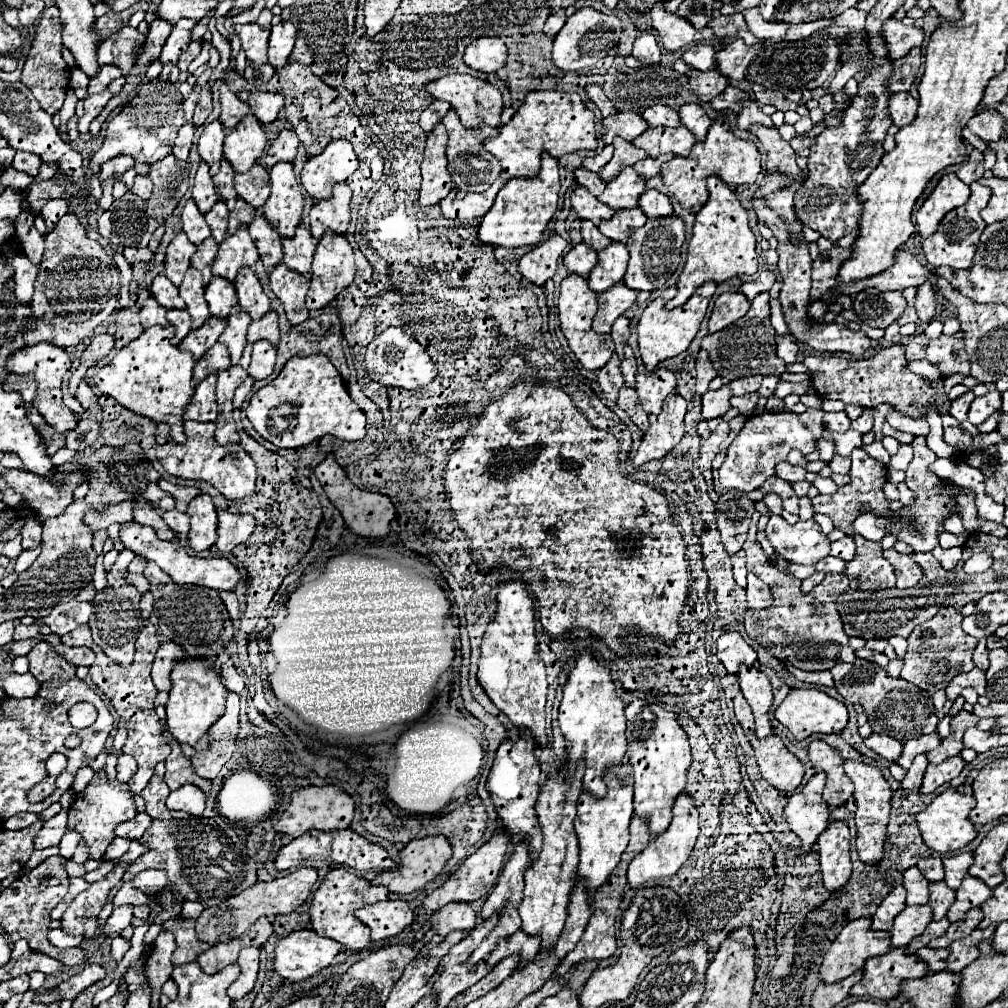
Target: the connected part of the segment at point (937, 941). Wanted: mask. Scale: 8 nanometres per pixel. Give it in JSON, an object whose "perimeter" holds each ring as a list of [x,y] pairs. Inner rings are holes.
{"perimeter":[[[972,908],[972,910],[968,910],[968,914],[966,914],[962,920],[950,924],[950,928],[948,928],[948,932],[946,932],[944,936],[932,938],[928,946],[930,946],[930,948],[948,948],[954,940],[964,938],[964,936],[968,936],[972,930],[976,930],[976,926],[978,926],[980,920],[982,920],[982,910],[980,910],[980,908]]]}

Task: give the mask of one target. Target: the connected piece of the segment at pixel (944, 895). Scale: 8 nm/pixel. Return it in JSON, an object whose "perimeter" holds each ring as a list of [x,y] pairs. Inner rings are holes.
{"perimeter":[[[930,882],[930,900],[928,906],[932,908],[934,920],[942,920],[948,912],[948,908],[954,902],[954,892],[946,886],[946,882]]]}

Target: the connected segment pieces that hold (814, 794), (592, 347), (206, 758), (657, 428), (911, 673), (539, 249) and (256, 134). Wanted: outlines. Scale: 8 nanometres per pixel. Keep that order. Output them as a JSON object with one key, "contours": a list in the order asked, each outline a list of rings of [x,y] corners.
{"contours":[[[[814,774],[808,784],[796,792],[786,808],[784,818],[790,826],[790,830],[802,840],[802,850],[808,852],[812,844],[818,840],[820,832],[828,826],[828,806],[822,800],[822,788],[826,782],[826,774]]],[[[570,274],[568,278],[562,280],[560,286],[560,296],[558,296],[558,318],[560,318],[560,328],[572,348],[572,352],[576,354],[576,358],[580,360],[580,364],[586,370],[596,370],[606,366],[606,362],[610,360],[610,356],[614,354],[614,340],[610,334],[598,334],[592,330],[592,318],[598,310],[598,294],[590,290],[588,280],[578,276],[578,274]]],[[[228,692],[224,716],[208,730],[210,750],[190,758],[198,776],[212,780],[218,776],[222,766],[230,760],[236,746],[236,734],[240,728],[238,702],[240,702],[240,696],[236,692]]],[[[672,392],[664,400],[662,412],[650,416],[650,428],[642,438],[642,444],[632,460],[634,466],[642,466],[648,460],[658,460],[668,454],[684,436],[686,402],[680,394]]],[[[944,606],[932,620],[916,626],[908,636],[908,650],[904,656],[904,668],[900,672],[900,678],[910,680],[918,688],[924,688],[926,692],[934,694],[936,690],[946,688],[956,674],[970,672],[974,668],[972,652],[978,640],[962,630],[962,618],[964,616],[956,608]]],[[[552,234],[546,242],[534,246],[530,252],[526,252],[518,260],[520,274],[528,282],[532,282],[536,286],[544,286],[544,282],[556,274],[558,258],[562,256],[566,246],[568,246],[568,242],[562,236]]],[[[246,114],[236,128],[224,138],[224,158],[232,164],[236,172],[250,170],[250,166],[260,158],[266,146],[266,132],[254,114]]]]}

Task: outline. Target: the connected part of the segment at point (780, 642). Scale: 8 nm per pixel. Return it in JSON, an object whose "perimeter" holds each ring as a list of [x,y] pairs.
{"perimeter":[[[757,511],[753,513],[747,540],[742,549],[746,554],[747,569],[770,586],[774,602],[770,608],[764,610],[746,610],[744,628],[748,636],[754,638],[760,646],[764,646],[778,660],[788,660],[802,670],[830,670],[836,662],[852,662],[856,658],[854,650],[848,646],[848,636],[842,628],[840,614],[836,610],[836,604],[832,604],[836,602],[834,598],[842,596],[848,590],[848,576],[826,574],[826,578],[812,592],[804,594],[800,590],[800,584],[794,584],[800,580],[776,570],[772,562],[764,556],[756,539],[756,524],[760,516]]]}

